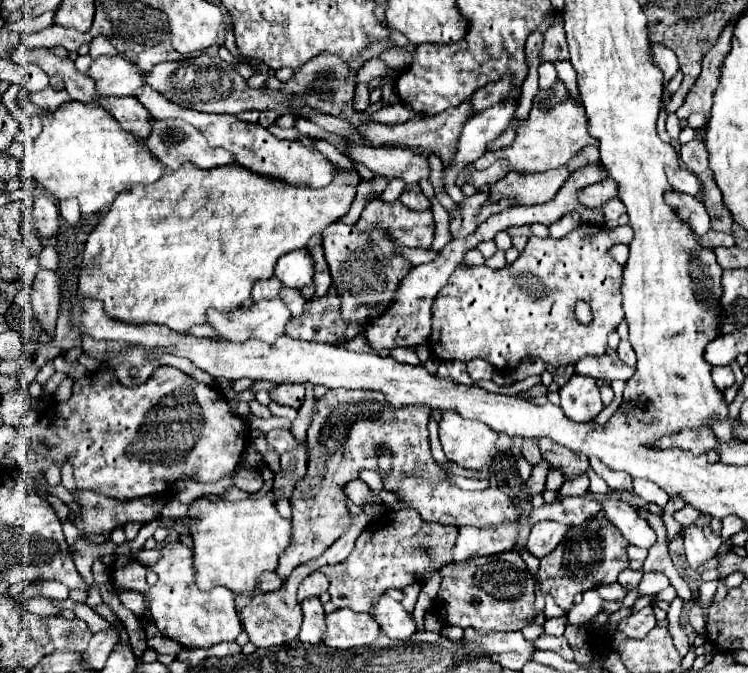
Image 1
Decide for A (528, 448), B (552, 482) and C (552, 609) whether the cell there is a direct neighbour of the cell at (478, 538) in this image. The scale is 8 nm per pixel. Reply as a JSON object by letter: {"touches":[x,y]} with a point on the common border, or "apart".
{"A":"apart","B":"apart","C":"apart"}

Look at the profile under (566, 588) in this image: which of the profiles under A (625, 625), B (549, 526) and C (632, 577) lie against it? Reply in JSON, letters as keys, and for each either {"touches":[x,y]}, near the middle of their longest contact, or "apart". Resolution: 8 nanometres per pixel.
{"A":"apart","B":{"touches":[557,545]},"C":{"touches":[620,573]}}

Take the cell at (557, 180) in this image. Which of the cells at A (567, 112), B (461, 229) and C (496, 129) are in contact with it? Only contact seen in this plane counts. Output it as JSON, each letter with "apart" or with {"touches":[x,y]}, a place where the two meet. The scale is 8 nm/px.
{"A":{"touches":[538,170]},"B":{"touches":[499,199]},"C":"apart"}

